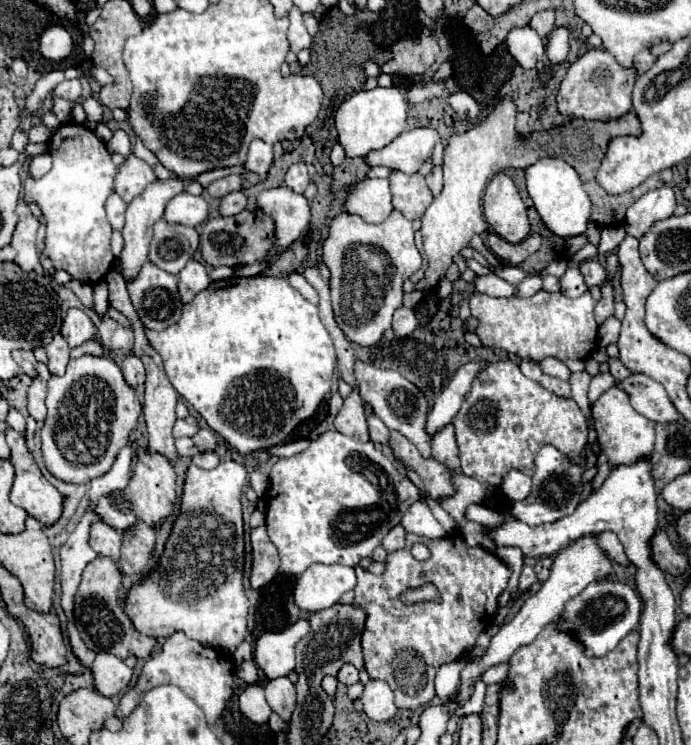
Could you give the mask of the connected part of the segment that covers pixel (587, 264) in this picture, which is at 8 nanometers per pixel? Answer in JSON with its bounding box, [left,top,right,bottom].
[580,261,606,287]

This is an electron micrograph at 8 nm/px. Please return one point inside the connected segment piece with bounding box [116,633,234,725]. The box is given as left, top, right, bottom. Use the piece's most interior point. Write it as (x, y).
(205, 675)

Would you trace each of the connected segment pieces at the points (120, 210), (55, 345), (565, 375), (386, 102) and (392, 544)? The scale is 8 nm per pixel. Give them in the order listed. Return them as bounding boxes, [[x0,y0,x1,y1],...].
[[106,193,126,231],[46,335,70,375],[538,357,572,381],[334,87,408,157],[382,525,406,553]]

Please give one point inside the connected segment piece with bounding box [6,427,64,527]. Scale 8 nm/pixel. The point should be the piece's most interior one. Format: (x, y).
(32, 492)

